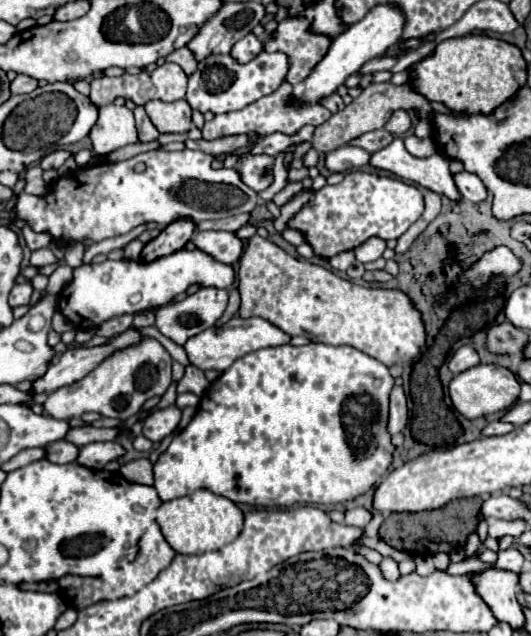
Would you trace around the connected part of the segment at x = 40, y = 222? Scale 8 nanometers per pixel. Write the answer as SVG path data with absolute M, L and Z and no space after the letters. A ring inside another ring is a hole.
M158 150L158 152L138 154L130 160L116 162L116 164L110 164L110 162L96 164L88 170L76 170L68 176L58 178L56 190L52 186L50 192L42 198L22 192L18 198L18 214L16 216L26 220L32 226L32 230L36 230L36 232L48 230L54 240L68 244L70 240L80 242L84 238L90 238L94 242L100 242L104 238L122 236L122 234L128 234L132 228L136 228L140 224L148 224L148 222L168 226L170 222L178 220L180 216L190 218L194 222L202 222L202 220L216 220L216 218L228 218L234 214L252 212L256 202L258 202L258 194L252 188L244 186L244 182L240 180L240 176L234 168L214 170L210 164L212 164L212 156L204 154L200 150L180 150L180 152ZM136 162L144 162L146 170L134 172Z

